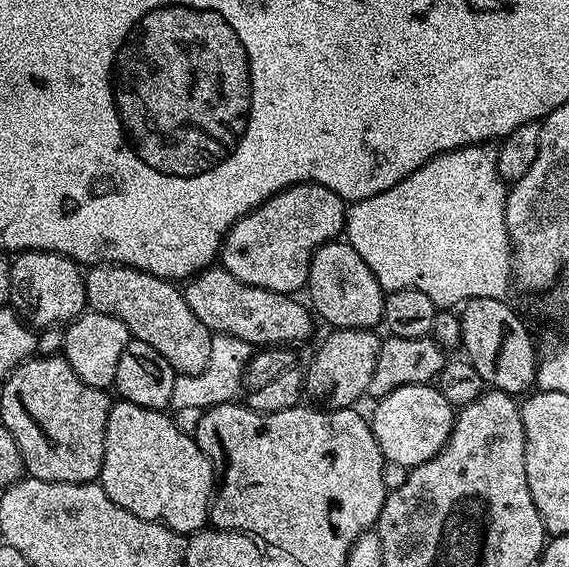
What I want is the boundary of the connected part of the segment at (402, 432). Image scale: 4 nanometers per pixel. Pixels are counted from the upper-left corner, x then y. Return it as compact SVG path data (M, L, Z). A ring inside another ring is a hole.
M434 383L397 386L389 394L378 397L376 404L379 405L375 413L370 413L369 423L383 459L408 470L436 456L455 425L456 409Z

